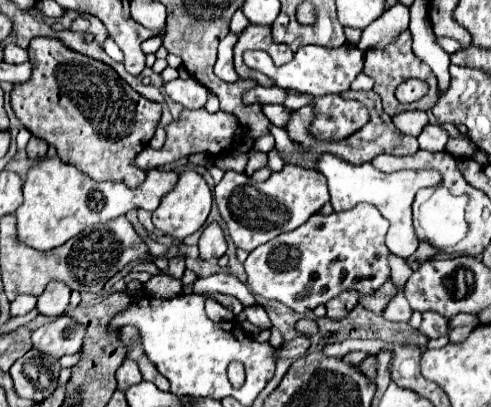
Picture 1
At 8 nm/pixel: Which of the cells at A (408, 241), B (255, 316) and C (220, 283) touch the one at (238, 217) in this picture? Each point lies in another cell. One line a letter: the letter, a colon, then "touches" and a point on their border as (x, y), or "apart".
A: touches (326, 182)
B: apart
C: apart

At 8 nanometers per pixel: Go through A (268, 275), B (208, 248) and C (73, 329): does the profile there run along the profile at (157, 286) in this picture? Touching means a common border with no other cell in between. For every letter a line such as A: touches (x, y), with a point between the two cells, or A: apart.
A: apart
B: apart
C: apart

